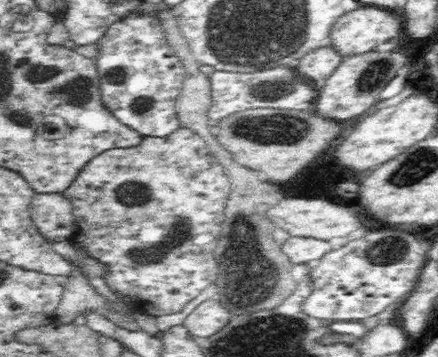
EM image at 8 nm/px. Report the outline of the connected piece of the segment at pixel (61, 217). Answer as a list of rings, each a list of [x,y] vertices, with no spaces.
[[[35,193],[30,203],[30,214],[38,233],[55,242],[67,242],[72,234],[73,204],[61,193]]]

